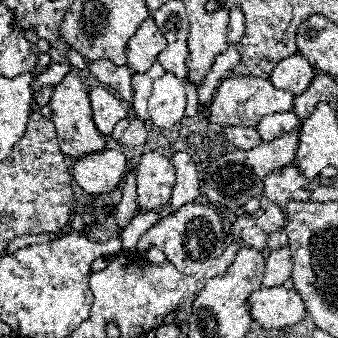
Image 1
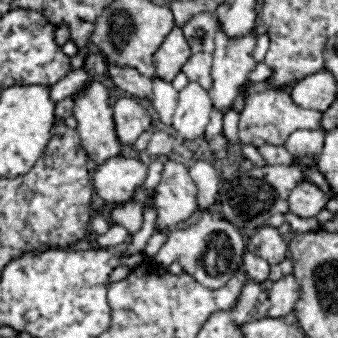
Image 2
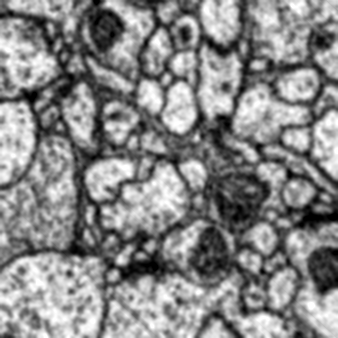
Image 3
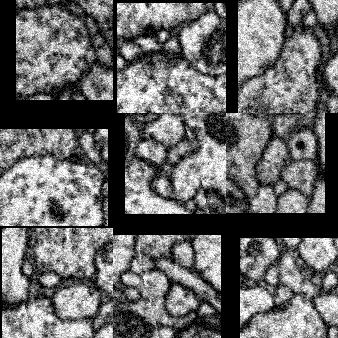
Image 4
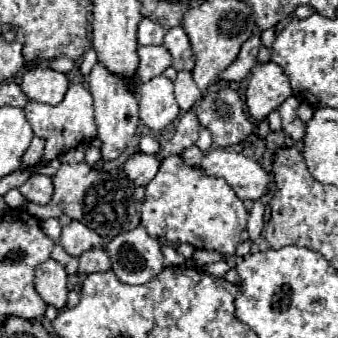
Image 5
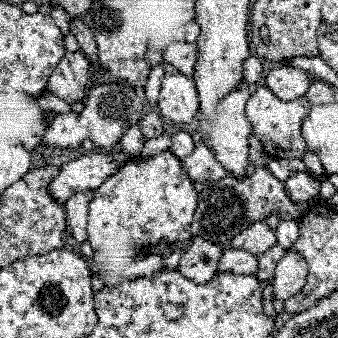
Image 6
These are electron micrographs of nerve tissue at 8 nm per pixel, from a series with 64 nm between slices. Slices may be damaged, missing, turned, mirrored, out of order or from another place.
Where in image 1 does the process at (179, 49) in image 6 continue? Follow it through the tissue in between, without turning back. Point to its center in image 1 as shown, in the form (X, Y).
(175, 59)

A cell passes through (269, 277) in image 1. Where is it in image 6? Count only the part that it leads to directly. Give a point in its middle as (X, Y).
(291, 273)

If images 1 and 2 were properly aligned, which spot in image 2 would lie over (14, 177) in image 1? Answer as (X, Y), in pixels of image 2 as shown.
(36, 186)

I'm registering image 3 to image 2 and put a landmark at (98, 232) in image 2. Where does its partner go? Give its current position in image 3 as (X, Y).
(92, 235)

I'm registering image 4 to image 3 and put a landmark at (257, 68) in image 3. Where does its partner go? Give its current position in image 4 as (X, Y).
(39, 283)

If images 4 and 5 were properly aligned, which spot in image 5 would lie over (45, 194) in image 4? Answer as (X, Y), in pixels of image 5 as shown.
(291, 285)

